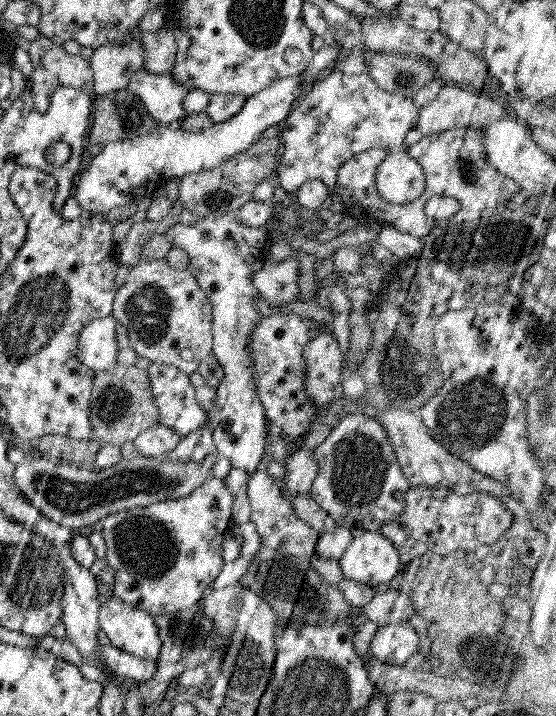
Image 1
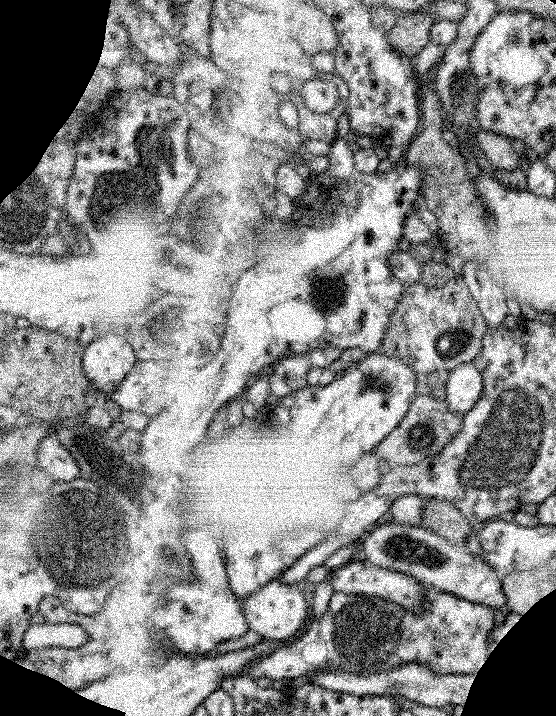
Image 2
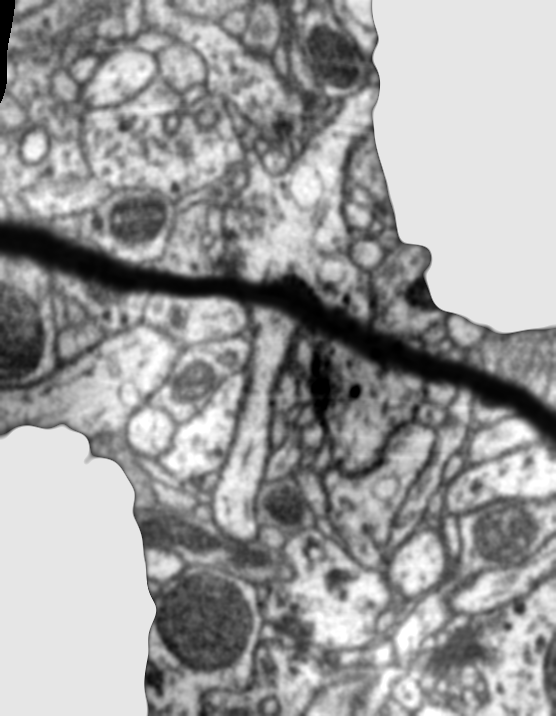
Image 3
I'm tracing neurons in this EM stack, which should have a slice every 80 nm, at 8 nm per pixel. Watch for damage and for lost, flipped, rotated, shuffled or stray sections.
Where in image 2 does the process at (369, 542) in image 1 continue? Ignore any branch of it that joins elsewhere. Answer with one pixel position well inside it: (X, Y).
(106, 359)

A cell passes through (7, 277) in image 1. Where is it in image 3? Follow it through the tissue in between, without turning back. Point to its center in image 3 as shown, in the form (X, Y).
(533, 374)

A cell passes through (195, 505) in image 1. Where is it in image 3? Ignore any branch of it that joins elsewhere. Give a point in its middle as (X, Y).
(364, 508)

